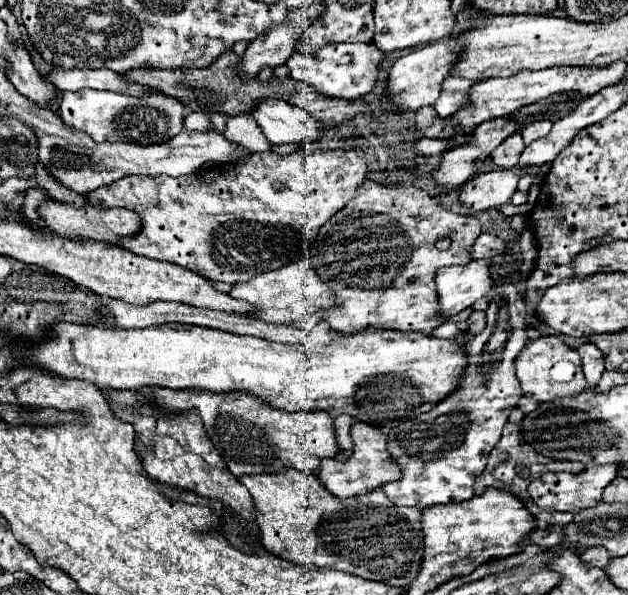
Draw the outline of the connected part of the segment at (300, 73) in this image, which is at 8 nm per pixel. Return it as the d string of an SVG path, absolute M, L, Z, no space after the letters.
M339 42L339 44L327 44L321 48L321 56L301 54L293 52L287 60L289 76L299 82L307 82L315 88L315 92L329 96L329 98L359 98L367 94L373 88L373 82L377 80L377 66L383 58L383 52L375 48L375 44L351 44L351 42Z

